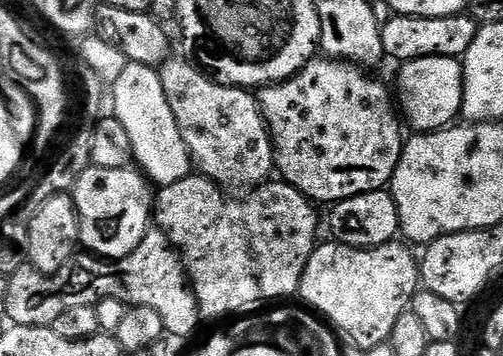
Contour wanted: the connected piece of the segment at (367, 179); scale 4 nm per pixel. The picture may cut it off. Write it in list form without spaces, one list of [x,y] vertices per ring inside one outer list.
[[[316,56],[288,81],[273,82],[257,91],[258,105],[272,131],[274,164],[281,181],[299,190],[315,204],[337,204],[352,196],[389,187],[396,172],[404,145],[404,122],[396,109],[391,87],[389,90],[380,79],[370,74],[373,73],[352,62]]]

